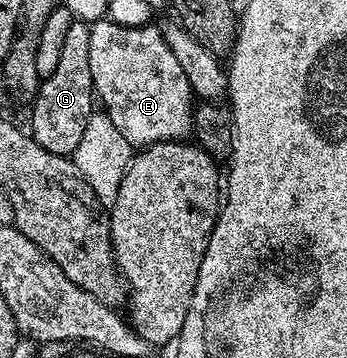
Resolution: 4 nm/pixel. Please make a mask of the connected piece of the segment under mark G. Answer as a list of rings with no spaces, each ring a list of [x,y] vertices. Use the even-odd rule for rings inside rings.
[[[76,18],[72,22],[68,35],[64,37],[60,62],[56,70],[39,83],[32,107],[28,131],[35,142],[57,156],[73,157],[76,146],[80,146],[80,138],[84,138],[84,130],[90,124],[90,116],[96,111],[90,65],[90,24],[87,21]]]

